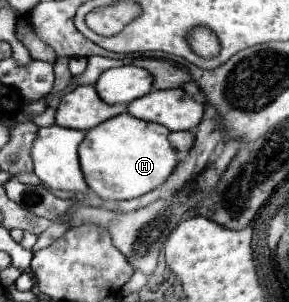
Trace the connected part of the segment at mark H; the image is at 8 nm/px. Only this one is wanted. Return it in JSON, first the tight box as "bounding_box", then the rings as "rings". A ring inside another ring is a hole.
{"bounding_box":[78,112,178,202],"rings":[[[128,112],[98,124],[98,128],[86,130],[82,144],[78,146],[78,156],[88,188],[94,190],[102,200],[120,202],[162,186],[178,164],[178,154],[170,146],[168,134],[168,128],[138,120]]]}

